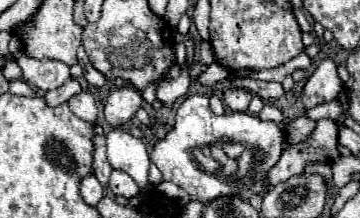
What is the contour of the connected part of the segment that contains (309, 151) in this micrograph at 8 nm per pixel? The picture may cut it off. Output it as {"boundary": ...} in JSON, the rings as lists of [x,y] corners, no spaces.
{"boundary":[[[318,120],[314,132],[306,140],[298,144],[290,144],[284,150],[280,162],[268,174],[270,186],[276,186],[296,174],[302,174],[306,164],[314,164],[314,162],[332,164],[336,158],[340,158],[338,126],[332,120]]]}

